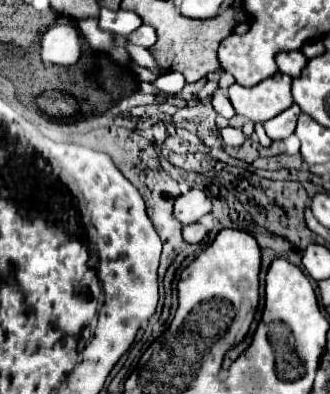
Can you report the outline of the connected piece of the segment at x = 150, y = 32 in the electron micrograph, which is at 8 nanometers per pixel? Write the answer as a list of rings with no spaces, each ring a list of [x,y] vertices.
[[[140,25],[132,35],[130,35],[130,41],[134,45],[140,45],[140,47],[152,47],[156,43],[156,31],[150,27],[150,25]]]

